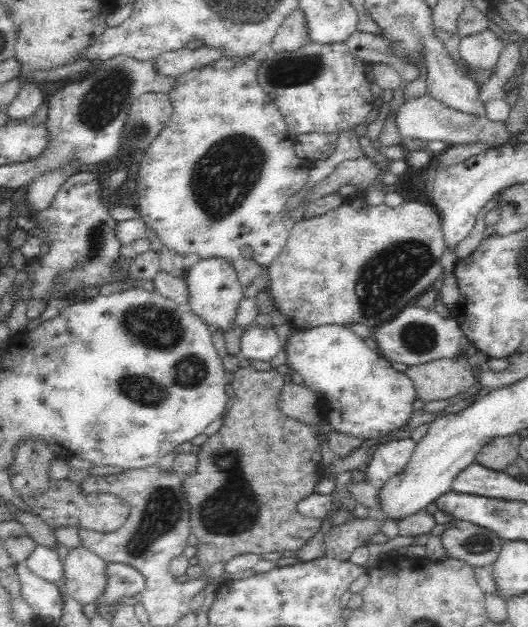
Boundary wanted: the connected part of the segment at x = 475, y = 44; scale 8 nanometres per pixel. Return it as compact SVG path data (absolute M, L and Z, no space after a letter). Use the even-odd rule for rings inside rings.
M491 29L460 37L456 57L470 68L491 70L497 64L506 41L501 40Z

